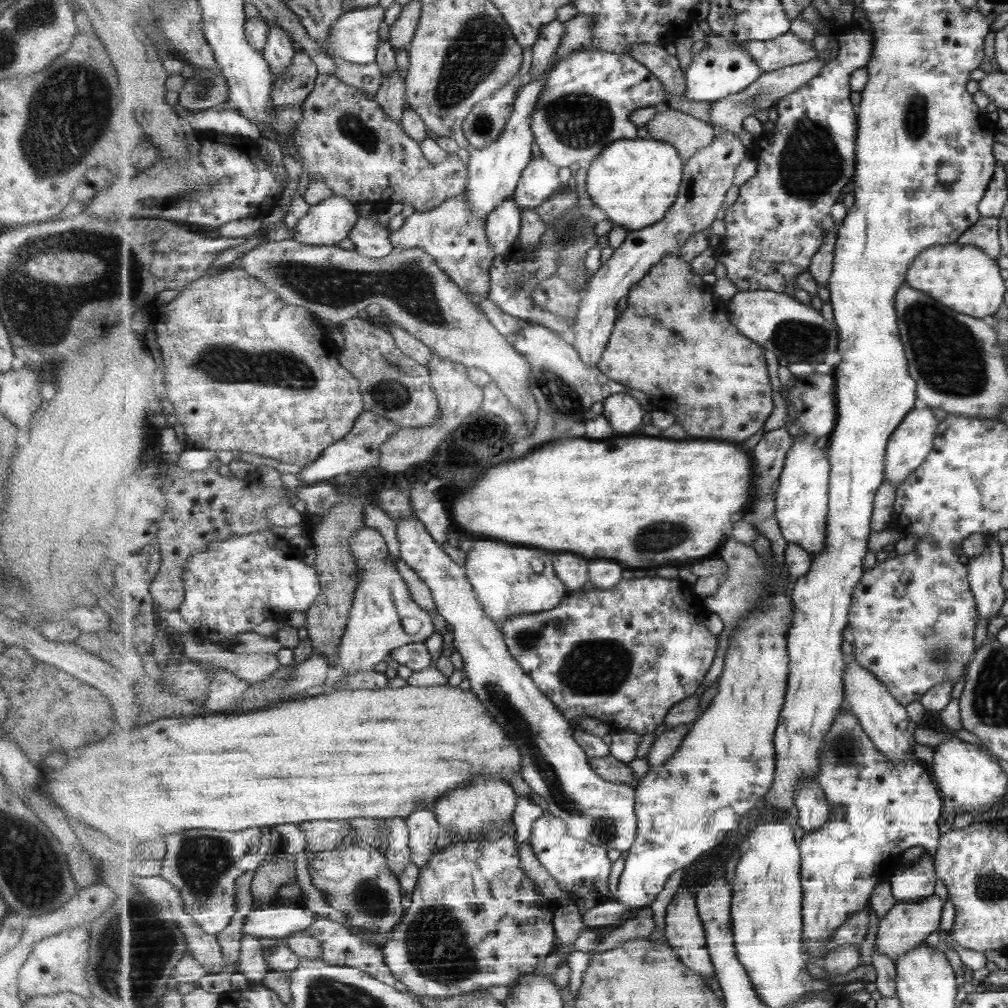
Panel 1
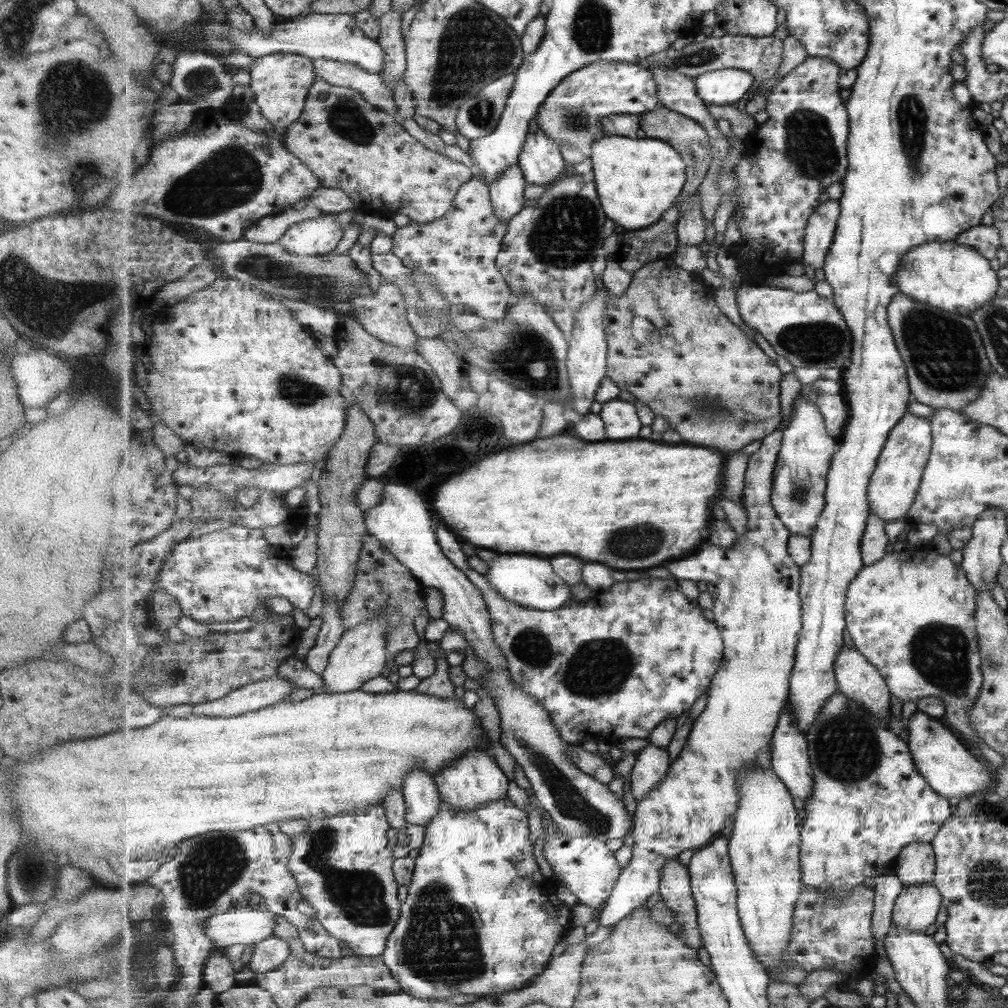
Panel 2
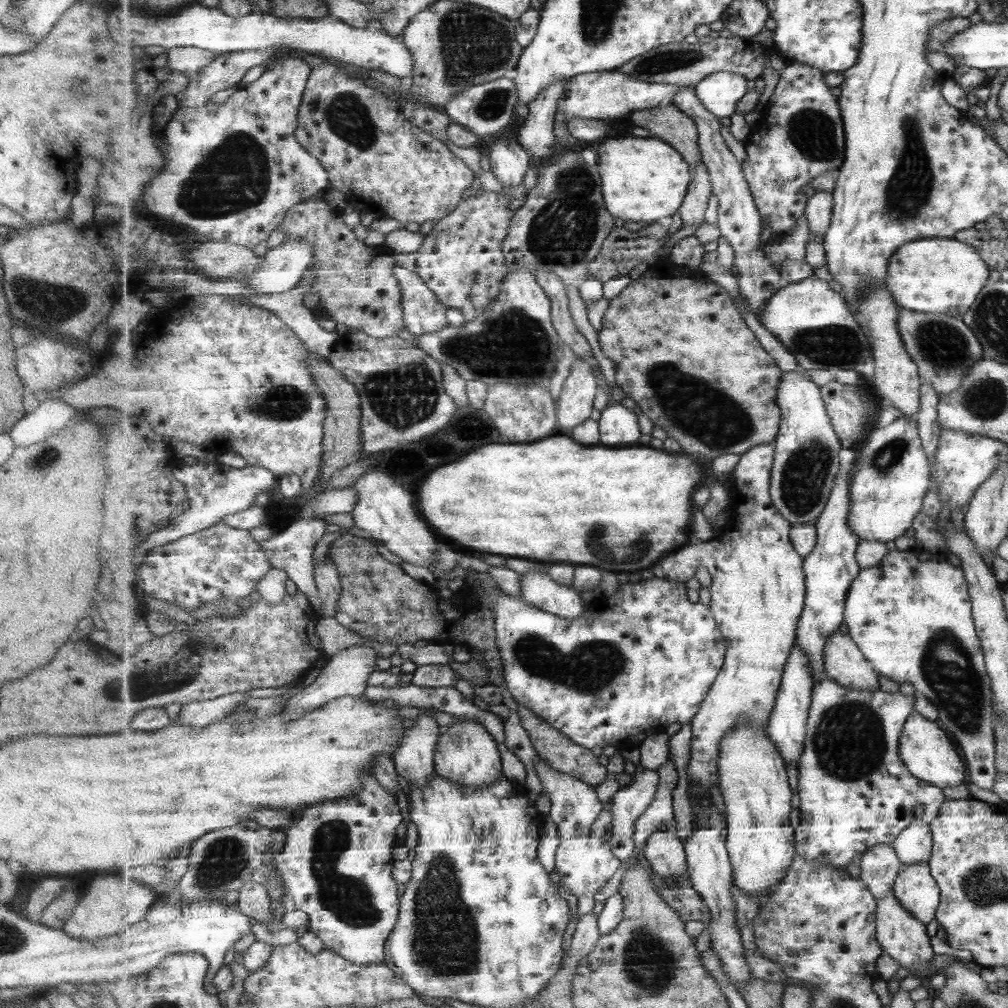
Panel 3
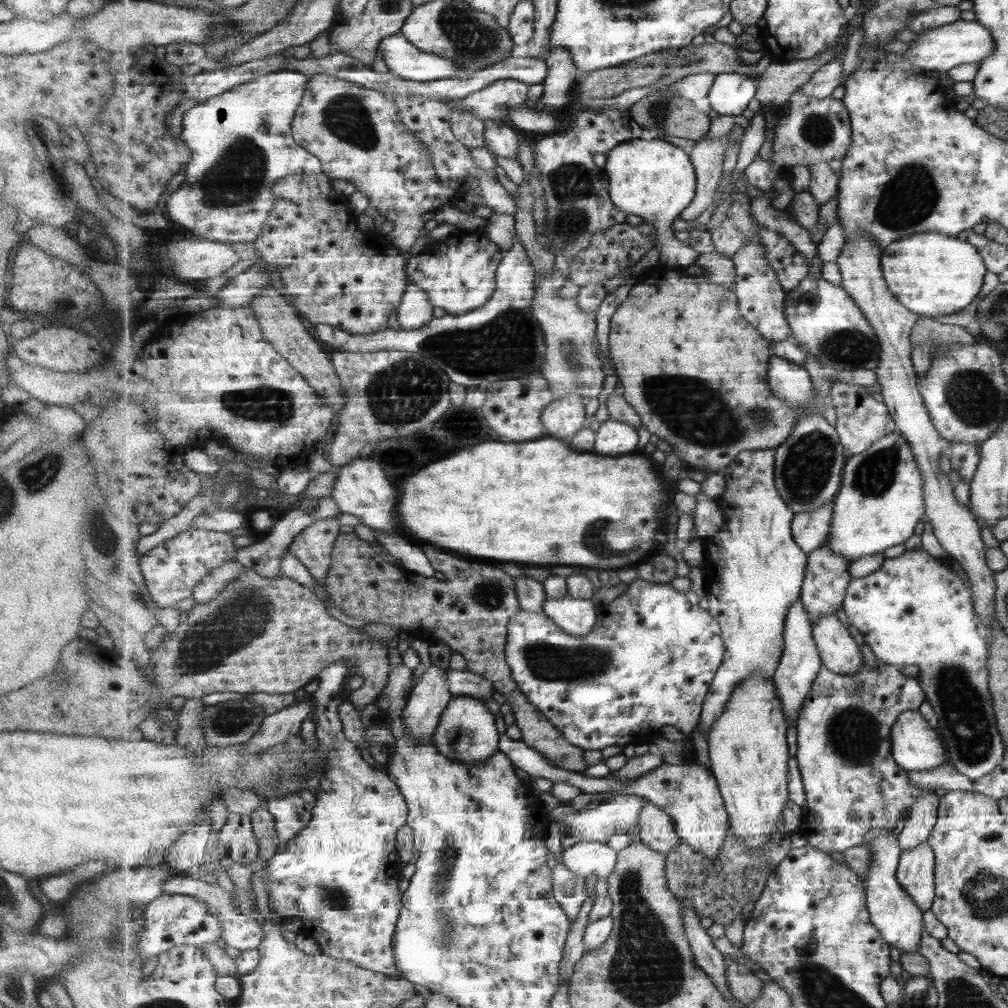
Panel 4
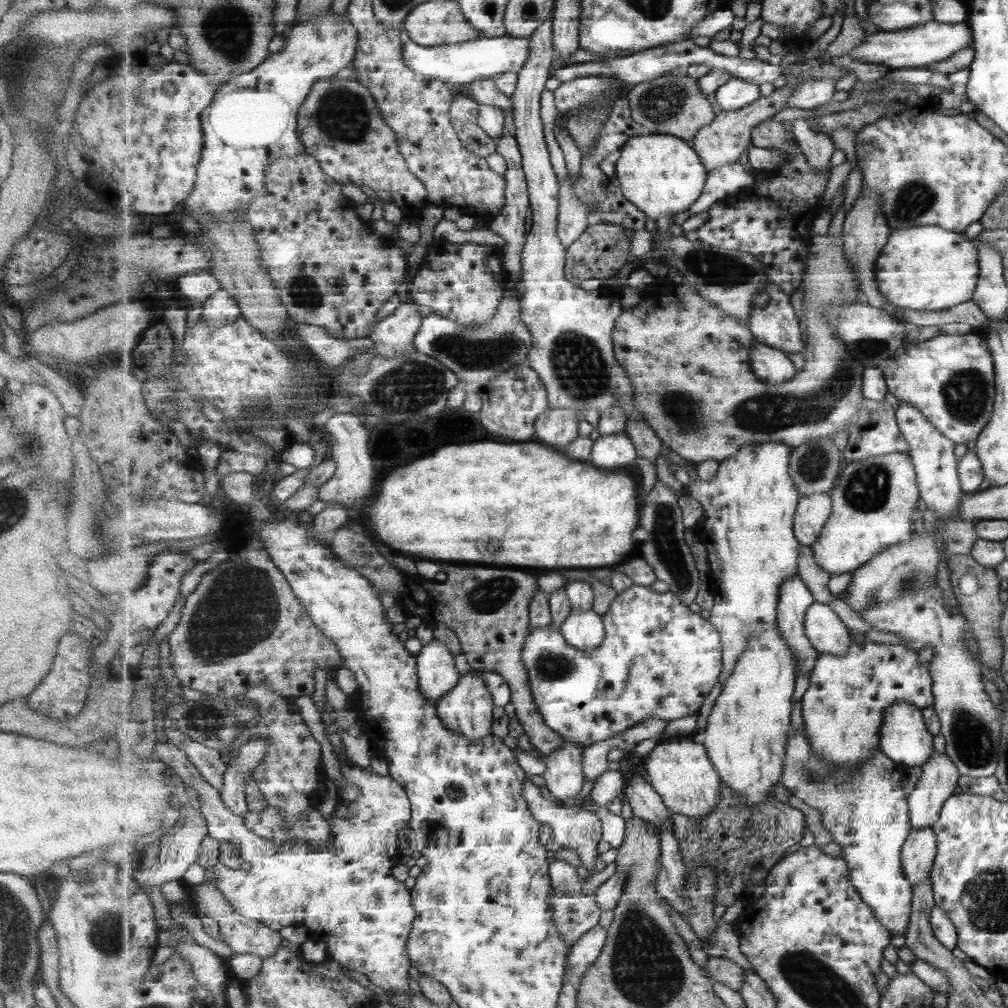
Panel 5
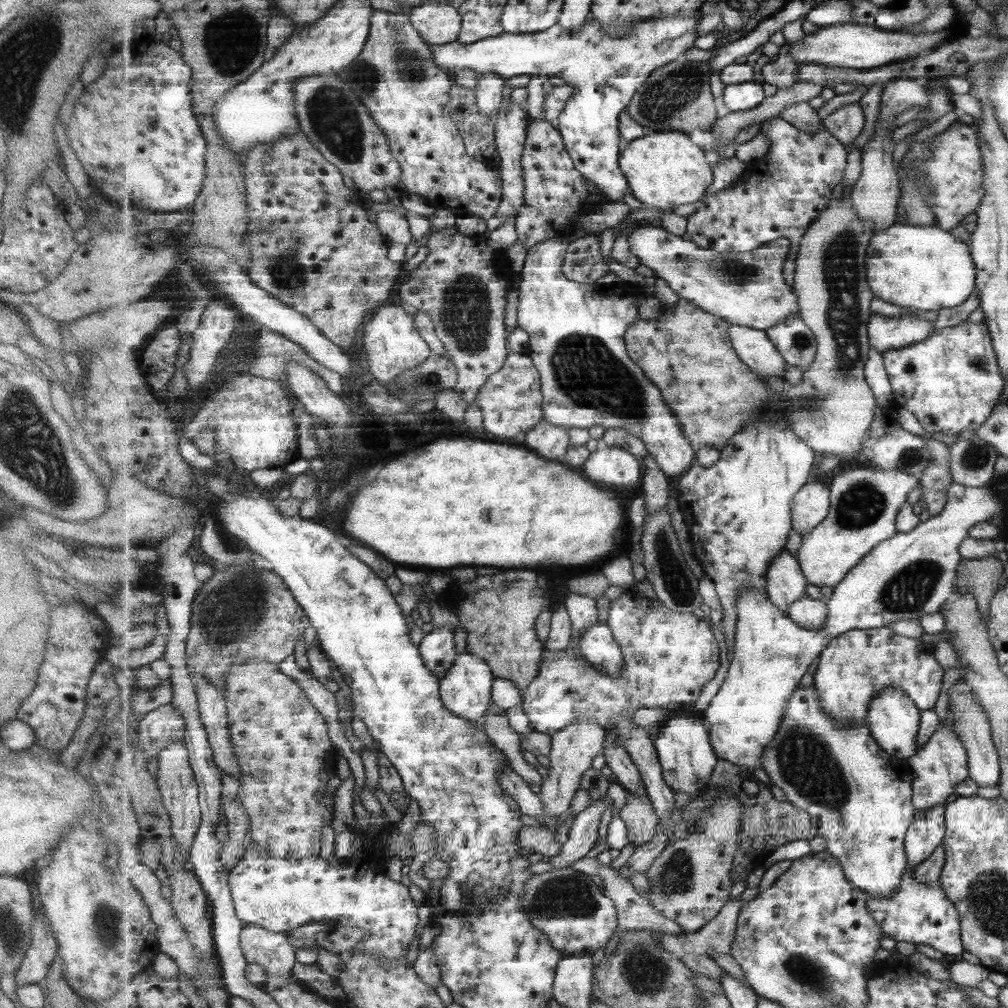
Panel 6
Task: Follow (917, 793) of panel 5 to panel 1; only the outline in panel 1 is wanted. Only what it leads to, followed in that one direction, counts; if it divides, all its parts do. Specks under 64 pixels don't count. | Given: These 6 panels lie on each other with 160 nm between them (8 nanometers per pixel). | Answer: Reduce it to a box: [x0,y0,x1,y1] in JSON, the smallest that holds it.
[890,853,935,902]

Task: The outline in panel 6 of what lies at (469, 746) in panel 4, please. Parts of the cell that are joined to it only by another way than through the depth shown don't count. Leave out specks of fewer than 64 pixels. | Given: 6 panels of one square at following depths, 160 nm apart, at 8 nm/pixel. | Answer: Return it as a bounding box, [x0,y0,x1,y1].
[440,650,496,722]

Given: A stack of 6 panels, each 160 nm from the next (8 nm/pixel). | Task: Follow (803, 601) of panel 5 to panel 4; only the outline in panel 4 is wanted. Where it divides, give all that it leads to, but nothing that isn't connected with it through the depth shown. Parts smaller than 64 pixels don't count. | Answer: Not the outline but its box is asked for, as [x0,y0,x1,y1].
[774,599,824,724]

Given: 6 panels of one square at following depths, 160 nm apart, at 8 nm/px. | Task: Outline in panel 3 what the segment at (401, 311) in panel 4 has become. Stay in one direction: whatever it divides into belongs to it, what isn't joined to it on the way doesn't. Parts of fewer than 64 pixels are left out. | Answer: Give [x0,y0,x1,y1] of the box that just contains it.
[394,264,449,336]

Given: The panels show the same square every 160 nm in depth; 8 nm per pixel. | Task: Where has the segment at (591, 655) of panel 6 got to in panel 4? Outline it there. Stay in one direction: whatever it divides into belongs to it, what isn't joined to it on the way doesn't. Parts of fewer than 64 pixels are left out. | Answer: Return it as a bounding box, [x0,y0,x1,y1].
[545,598,598,637]

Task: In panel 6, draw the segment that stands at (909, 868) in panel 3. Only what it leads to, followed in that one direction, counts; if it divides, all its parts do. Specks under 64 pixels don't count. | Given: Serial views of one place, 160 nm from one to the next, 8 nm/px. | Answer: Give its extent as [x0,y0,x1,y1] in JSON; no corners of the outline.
[906,804,944,866]

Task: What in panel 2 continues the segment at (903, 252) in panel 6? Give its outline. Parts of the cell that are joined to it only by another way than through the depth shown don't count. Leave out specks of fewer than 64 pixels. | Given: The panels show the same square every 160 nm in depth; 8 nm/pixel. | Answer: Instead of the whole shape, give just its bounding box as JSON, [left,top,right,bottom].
[895,241,997,317]

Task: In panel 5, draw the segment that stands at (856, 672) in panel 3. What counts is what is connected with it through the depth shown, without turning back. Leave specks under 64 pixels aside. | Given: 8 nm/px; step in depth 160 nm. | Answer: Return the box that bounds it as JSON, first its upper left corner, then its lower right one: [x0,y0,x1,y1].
[805,602,852,656]

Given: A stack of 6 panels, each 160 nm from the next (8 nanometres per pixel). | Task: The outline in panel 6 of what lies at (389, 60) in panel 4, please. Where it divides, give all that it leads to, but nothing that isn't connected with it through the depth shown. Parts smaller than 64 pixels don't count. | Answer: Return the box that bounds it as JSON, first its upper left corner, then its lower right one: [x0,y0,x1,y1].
[431,10,701,203]

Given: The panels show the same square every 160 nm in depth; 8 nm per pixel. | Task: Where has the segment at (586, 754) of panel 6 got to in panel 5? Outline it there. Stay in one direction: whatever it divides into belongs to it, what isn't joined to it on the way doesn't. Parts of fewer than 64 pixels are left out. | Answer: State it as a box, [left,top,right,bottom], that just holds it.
[544,740,585,804]

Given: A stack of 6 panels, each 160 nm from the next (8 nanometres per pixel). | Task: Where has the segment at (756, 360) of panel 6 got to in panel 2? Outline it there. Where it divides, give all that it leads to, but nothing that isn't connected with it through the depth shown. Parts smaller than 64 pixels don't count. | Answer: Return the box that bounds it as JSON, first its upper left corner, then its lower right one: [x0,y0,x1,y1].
[773,396,839,539]

